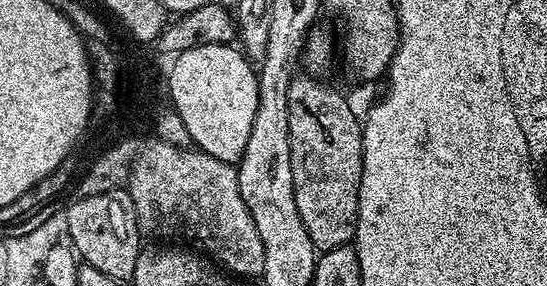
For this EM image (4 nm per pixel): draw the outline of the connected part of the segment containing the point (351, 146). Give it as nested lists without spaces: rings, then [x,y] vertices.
[[[307,73],[296,74],[289,85],[287,104],[293,197],[316,252],[322,253],[350,244],[355,237],[363,172],[363,124],[341,92],[315,79]]]

